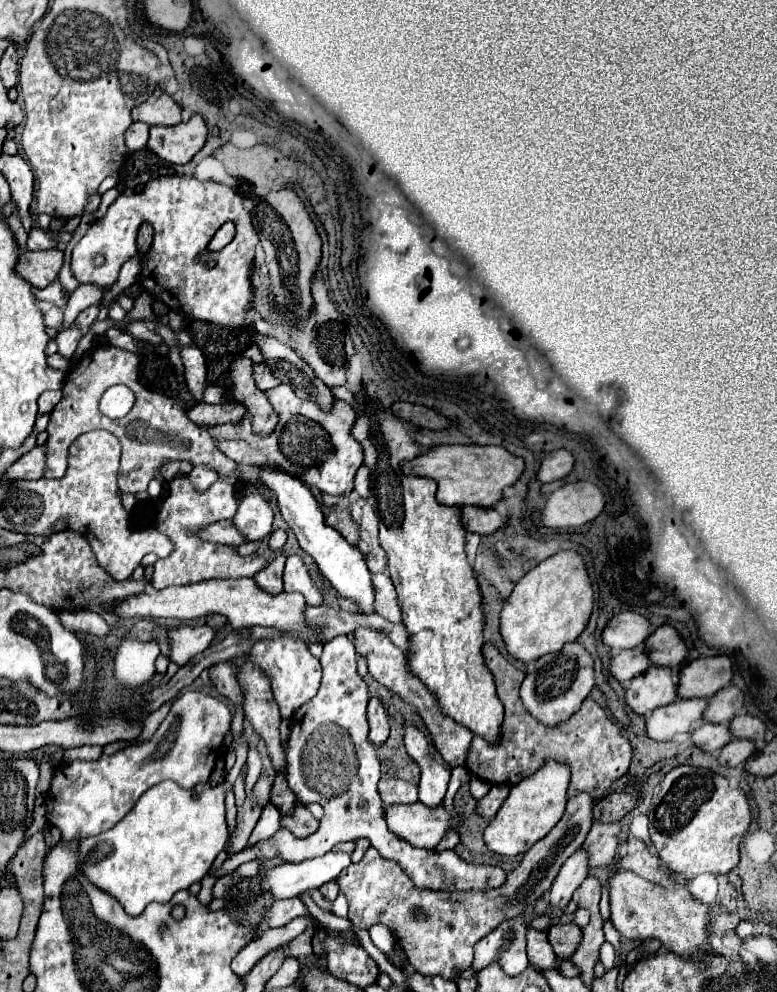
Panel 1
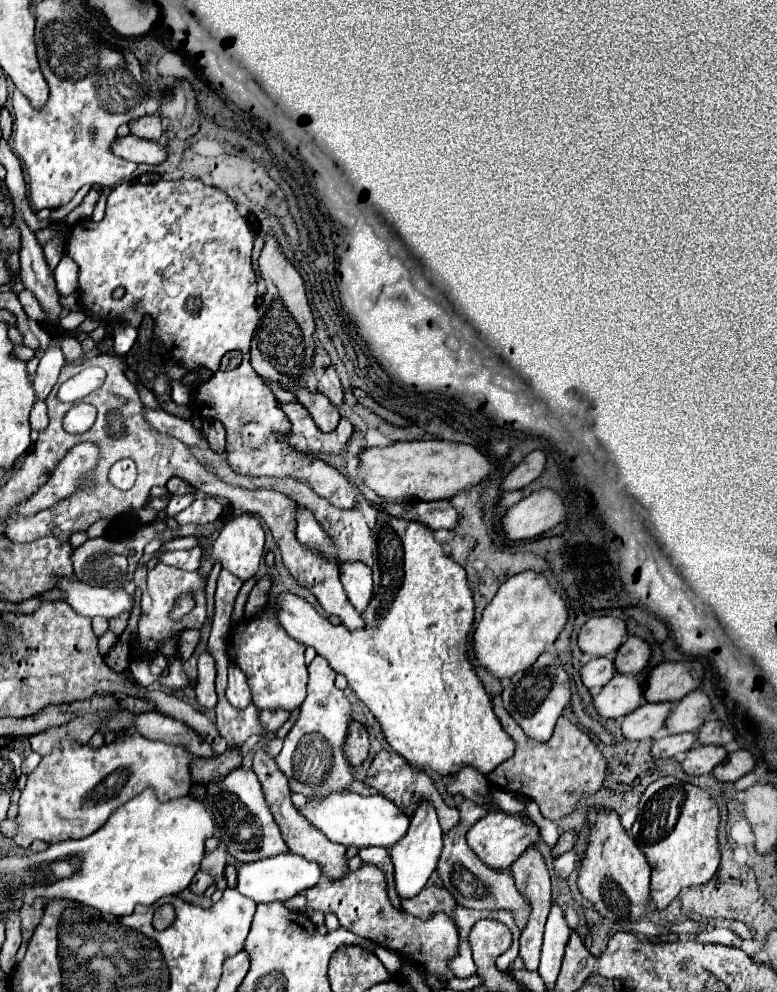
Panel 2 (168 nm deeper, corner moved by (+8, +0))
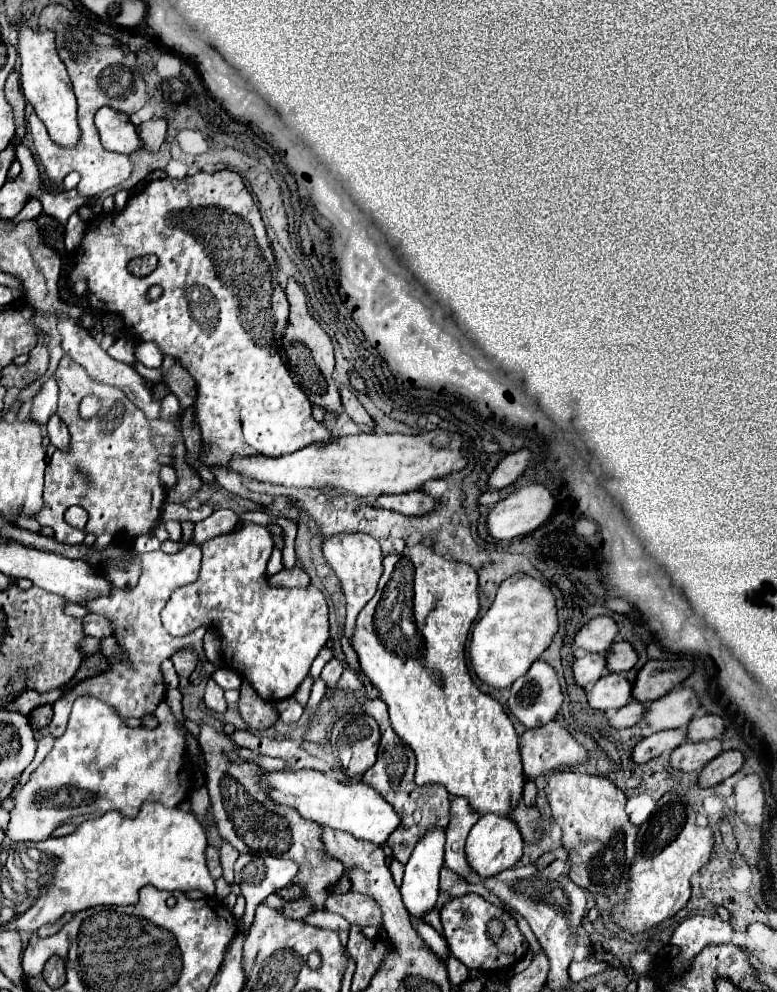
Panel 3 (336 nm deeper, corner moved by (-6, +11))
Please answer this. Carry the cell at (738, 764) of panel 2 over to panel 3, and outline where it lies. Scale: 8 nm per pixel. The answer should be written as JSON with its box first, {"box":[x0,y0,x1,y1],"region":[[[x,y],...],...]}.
{"box":[699,751,745,787],"region":[[[725,751],[719,757],[715,757],[699,775],[699,785],[701,787],[713,787],[725,781],[727,777],[735,775],[745,763],[745,755],[741,751]]]}

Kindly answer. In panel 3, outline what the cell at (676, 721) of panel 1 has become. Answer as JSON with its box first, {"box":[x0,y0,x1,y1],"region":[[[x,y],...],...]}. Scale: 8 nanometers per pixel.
{"box":[609,701,647,727],"region":[[[631,701],[629,705],[625,705],[625,707],[621,707],[619,711],[615,711],[611,717],[609,717],[609,723],[613,725],[613,727],[633,727],[633,725],[637,725],[641,719],[643,719],[643,709],[645,709],[647,705],[643,705],[641,701]]]}

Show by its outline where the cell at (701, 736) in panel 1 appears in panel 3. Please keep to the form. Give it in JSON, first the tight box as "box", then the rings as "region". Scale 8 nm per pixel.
{"box":[633,729,687,763],"region":[[[669,729],[669,731],[659,731],[651,737],[645,737],[641,743],[637,743],[633,751],[633,759],[643,763],[653,757],[659,757],[665,751],[677,749],[687,737],[687,729]]]}

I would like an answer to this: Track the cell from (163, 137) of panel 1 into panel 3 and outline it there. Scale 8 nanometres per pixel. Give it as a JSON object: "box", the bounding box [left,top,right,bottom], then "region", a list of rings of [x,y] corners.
{"box":[95,107,143,153],"region":[[[101,107],[95,115],[95,125],[101,135],[101,143],[105,149],[115,153],[133,153],[143,147],[139,141],[137,127],[127,119],[125,113],[113,111],[111,107]]]}

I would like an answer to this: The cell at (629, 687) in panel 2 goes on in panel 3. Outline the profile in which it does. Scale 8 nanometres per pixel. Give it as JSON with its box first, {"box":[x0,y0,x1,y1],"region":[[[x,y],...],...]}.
{"box":[587,673,633,711],"region":[[[607,673],[593,685],[593,689],[589,689],[587,701],[591,707],[601,711],[617,711],[633,701],[631,681],[621,673]]]}

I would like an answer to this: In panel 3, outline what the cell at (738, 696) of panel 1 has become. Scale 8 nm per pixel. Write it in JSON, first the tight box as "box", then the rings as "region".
{"box":[645,687,701,731],"region":[[[679,687],[659,697],[657,701],[651,701],[645,719],[655,731],[677,729],[677,727],[687,727],[687,721],[691,721],[691,717],[699,709],[701,703],[697,693],[689,687]]]}

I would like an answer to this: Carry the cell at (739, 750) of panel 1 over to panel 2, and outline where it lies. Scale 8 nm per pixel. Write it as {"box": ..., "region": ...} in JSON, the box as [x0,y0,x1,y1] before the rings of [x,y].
{"box":[681,746,727,776],"region":[[[693,746],[685,758],[681,760],[681,768],[685,774],[691,776],[701,776],[701,774],[709,774],[713,772],[713,768],[717,766],[717,762],[725,760],[727,752],[723,746]]]}

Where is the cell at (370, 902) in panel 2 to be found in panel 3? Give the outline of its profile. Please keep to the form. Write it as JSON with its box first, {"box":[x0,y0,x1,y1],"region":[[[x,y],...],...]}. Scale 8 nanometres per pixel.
{"box":[325,889,383,927],"region":[[[349,889],[347,893],[333,893],[325,901],[325,909],[343,915],[349,923],[355,923],[359,927],[367,925],[383,925],[383,913],[373,897],[359,895],[355,889]]]}

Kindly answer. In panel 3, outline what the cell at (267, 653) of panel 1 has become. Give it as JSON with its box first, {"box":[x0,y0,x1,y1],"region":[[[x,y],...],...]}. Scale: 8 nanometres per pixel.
{"box":[161,523,329,703],"region":[[[247,523],[233,533],[225,533],[203,543],[201,551],[203,561],[199,579],[195,583],[179,587],[161,611],[165,629],[171,635],[179,637],[191,633],[199,625],[213,627],[221,635],[223,663],[229,669],[245,677],[265,701],[275,703],[291,697],[297,691],[297,687],[307,679],[317,653],[329,641],[329,617],[325,595],[313,583],[297,589],[275,589],[267,585],[265,567],[273,551],[273,535],[265,525]]]}

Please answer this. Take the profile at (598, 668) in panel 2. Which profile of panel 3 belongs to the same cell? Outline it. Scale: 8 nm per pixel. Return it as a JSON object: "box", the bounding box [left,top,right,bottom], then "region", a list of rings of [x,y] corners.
{"box":[573,653,607,687],"region":[[[583,653],[573,663],[573,673],[575,673],[575,681],[581,687],[591,687],[595,681],[599,681],[599,677],[607,673],[607,657]]]}

